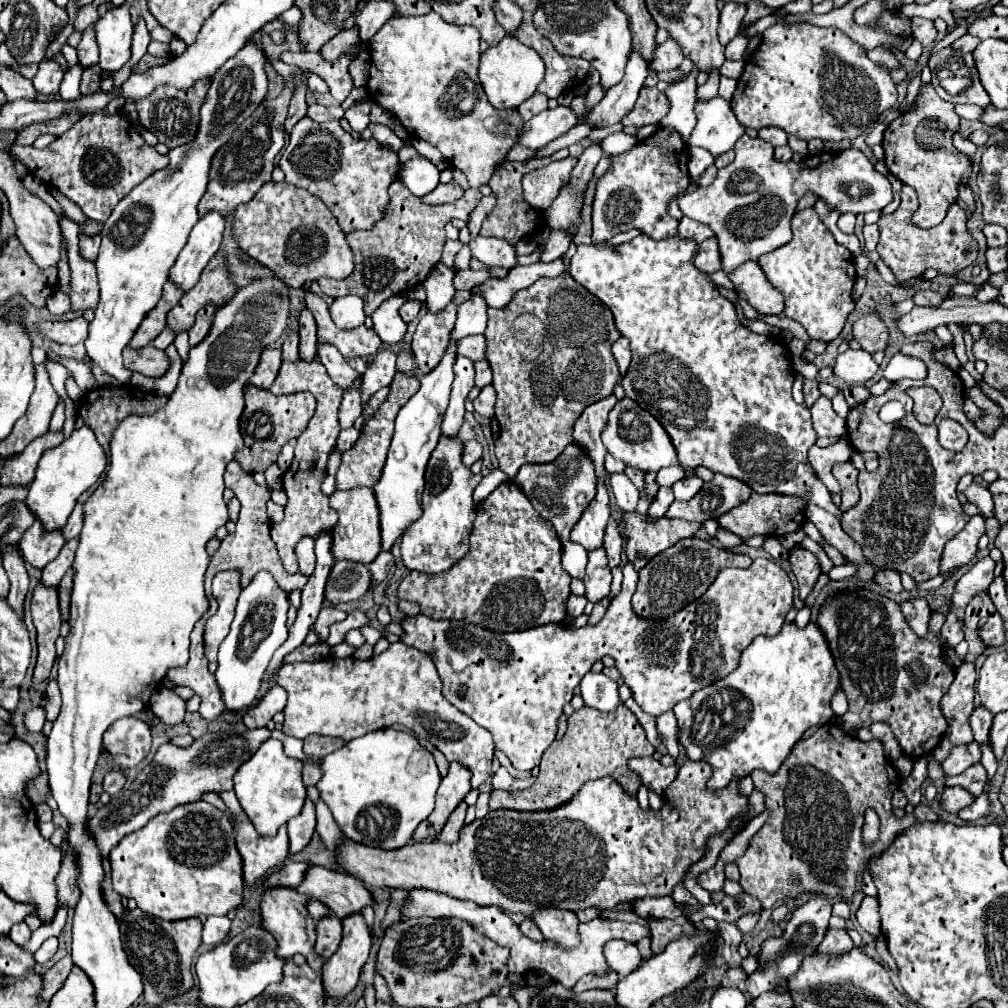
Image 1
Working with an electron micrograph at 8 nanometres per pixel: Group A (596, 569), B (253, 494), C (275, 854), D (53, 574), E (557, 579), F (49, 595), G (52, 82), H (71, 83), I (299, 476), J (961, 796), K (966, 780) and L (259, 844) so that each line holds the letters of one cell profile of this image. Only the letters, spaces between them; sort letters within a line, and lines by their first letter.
A
B
C L
D
E
F
G
H
I
J
K

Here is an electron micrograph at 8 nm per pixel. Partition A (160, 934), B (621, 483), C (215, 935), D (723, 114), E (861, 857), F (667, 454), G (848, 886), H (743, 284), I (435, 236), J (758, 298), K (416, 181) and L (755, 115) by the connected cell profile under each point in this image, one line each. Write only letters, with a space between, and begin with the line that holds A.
A
B
C
D
E G
F
H J
I
K
L

